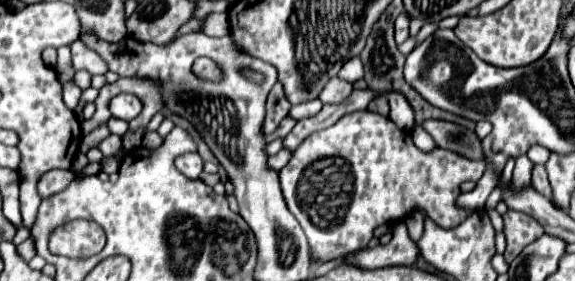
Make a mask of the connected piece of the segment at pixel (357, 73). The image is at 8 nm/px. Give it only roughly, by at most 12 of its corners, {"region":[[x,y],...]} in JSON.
{"region":[[360,57],[346,61],[338,77],[350,83],[362,79]]}

